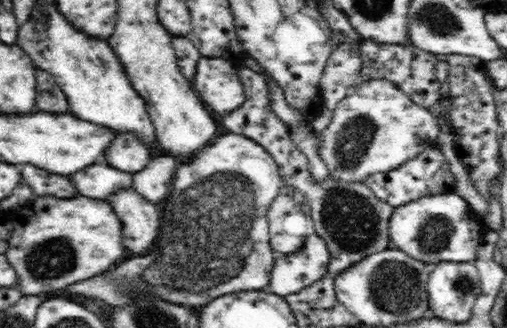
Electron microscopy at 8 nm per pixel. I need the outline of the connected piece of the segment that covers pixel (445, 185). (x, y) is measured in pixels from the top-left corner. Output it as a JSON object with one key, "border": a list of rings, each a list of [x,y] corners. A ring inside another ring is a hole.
{"border":[[[440,149],[425,150],[417,158],[393,170],[368,174],[365,181],[379,199],[393,207],[401,206],[425,195],[456,193],[455,188],[457,188],[457,178],[451,172],[451,164]]]}

